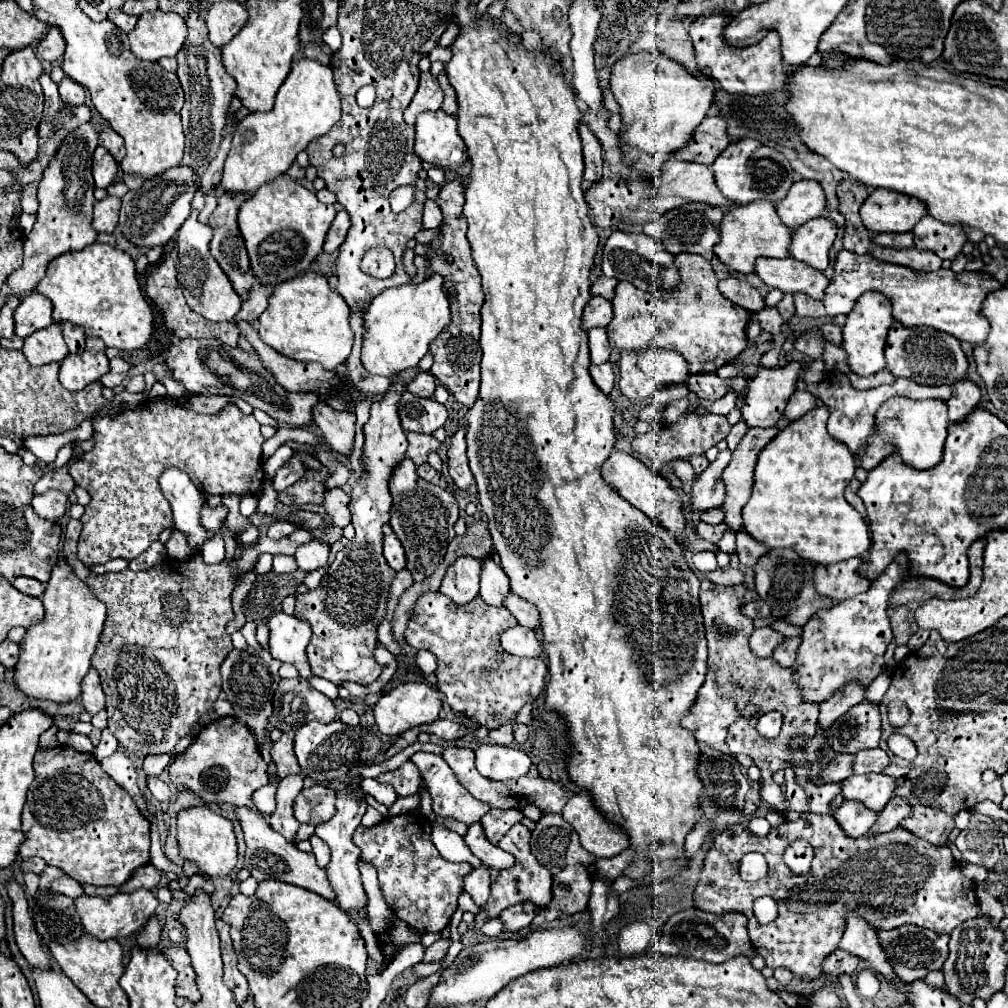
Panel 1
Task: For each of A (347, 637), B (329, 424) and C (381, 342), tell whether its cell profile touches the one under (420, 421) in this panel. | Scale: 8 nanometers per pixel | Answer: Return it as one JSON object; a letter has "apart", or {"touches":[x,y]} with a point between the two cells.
{"A":{"touches":[399,413]},"B":"apart","C":"apart"}

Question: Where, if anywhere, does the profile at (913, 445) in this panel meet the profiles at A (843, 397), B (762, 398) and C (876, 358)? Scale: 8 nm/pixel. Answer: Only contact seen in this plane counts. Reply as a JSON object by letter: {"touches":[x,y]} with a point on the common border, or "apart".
{"A":{"touches":[920,399]},"B":"apart","C":"apart"}

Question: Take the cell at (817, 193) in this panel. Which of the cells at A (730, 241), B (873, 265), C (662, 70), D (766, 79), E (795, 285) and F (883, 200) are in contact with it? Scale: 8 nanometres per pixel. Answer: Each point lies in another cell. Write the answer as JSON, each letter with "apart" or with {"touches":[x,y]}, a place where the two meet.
{"A":{"touches":[781,219]},"B":"apart","C":"apart","D":"apart","E":"apart","F":"apart"}

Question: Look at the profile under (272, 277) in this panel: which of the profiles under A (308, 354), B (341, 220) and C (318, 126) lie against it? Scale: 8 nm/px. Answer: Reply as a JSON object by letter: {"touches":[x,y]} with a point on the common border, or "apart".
{"A":{"touches":[292,278]},"B":{"touches":[327,231]},"C":{"touches":[267,182]}}

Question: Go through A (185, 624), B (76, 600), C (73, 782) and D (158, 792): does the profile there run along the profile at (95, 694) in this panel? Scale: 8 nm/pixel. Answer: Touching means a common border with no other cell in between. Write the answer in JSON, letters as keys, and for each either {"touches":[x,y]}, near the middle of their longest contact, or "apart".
{"A":{"touches":[101,685]},"B":{"touches":[82,682]},"C":"apart","D":"apart"}

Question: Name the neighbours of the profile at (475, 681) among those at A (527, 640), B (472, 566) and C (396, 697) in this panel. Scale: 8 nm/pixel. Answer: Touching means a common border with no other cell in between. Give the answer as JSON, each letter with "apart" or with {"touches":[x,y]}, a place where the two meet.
{"A":{"touches":[513,654]},"B":{"touches":[453,600]},"C":{"touches":[440,693]}}

